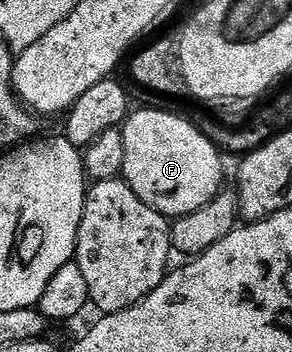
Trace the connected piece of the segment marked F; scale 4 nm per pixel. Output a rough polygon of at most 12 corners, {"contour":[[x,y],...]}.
{"contour":[[164,110],[124,119],[123,181],[175,220],[210,204],[225,159]]}

